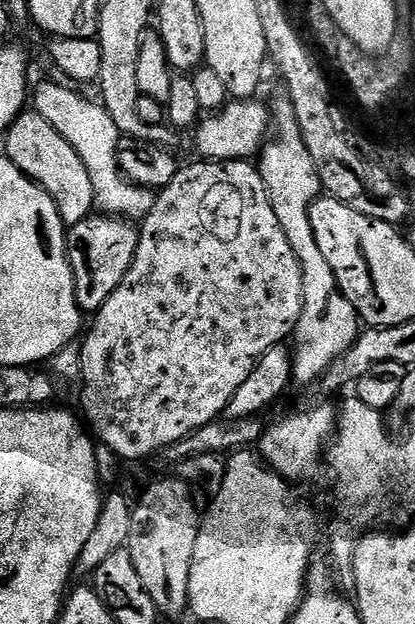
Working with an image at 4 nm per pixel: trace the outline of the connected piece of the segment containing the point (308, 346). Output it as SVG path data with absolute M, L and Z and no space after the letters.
M282 97L278 104L273 104L272 119L276 124L276 134L263 146L260 152L260 170L264 185L270 191L272 207L276 209L276 215L280 220L280 227L284 229L284 235L288 237L288 243L296 253L296 257L302 266L302 276L304 277L304 305L302 306L302 316L298 319L298 325L292 332L292 375L295 380L302 383L310 383L313 379L318 379L327 374L330 368L354 346L360 334L360 320L358 310L344 297L338 289L338 282L332 273L332 265L328 265L324 253L316 245L316 233L312 233L312 221L310 220L310 206L315 199L323 194L321 177L318 175L316 165L309 155L309 150L305 147L300 125L297 123L296 113L293 105L286 97Z

